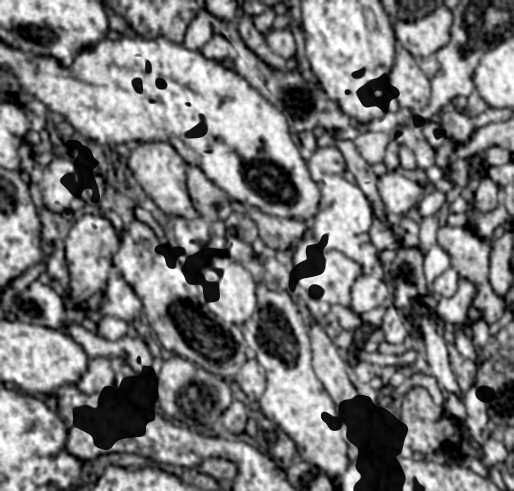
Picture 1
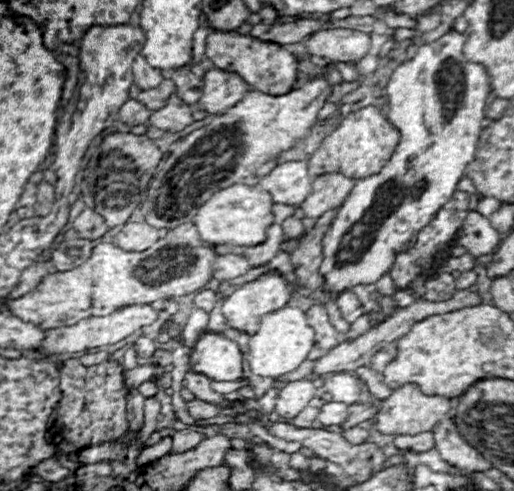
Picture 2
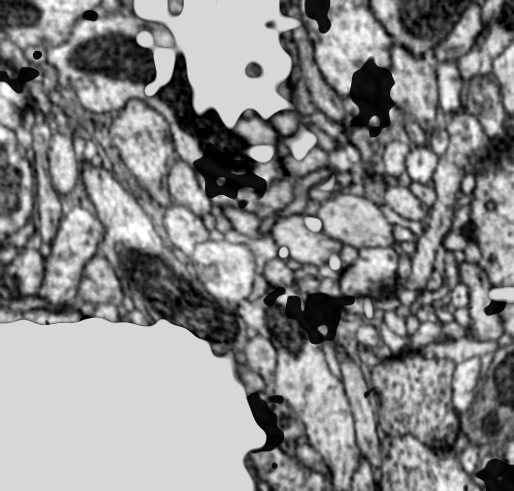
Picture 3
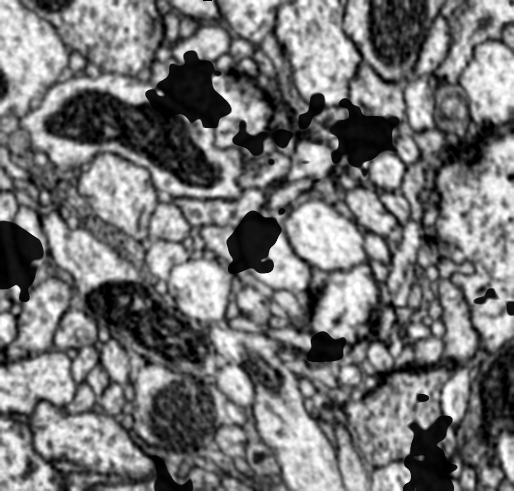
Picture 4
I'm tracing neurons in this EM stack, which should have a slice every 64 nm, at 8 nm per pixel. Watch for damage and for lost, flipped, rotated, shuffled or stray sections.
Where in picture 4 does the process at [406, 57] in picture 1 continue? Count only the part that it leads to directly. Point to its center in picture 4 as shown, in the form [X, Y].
[370, 97]

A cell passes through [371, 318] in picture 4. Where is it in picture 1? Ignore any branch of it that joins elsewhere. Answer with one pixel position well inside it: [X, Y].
[369, 292]

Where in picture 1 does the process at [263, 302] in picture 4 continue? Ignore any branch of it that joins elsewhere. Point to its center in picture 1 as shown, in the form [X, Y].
[277, 277]

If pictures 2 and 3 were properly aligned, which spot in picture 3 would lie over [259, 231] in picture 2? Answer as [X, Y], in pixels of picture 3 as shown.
[235, 251]

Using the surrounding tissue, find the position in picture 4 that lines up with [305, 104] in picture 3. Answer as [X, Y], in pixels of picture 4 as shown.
[280, 122]

